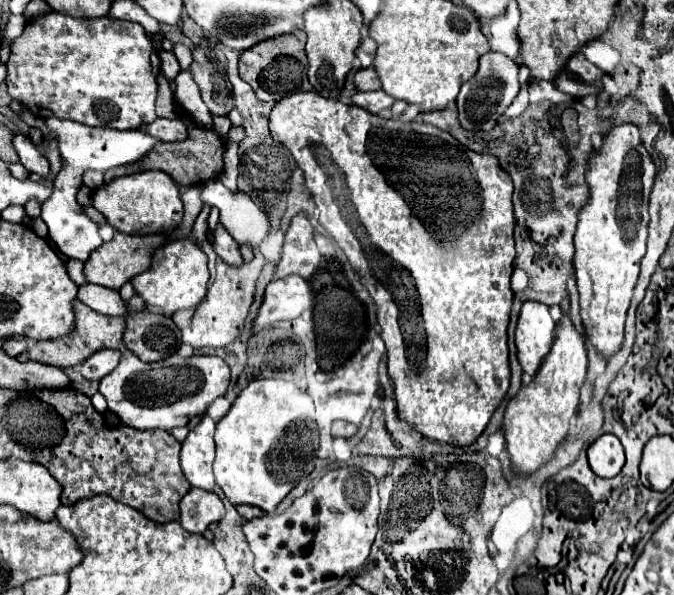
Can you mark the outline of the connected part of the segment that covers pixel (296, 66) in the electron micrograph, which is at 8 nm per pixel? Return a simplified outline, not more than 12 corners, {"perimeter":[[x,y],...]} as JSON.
{"perimeter":[[306,33],[260,41],[240,77],[268,103],[310,91]]}

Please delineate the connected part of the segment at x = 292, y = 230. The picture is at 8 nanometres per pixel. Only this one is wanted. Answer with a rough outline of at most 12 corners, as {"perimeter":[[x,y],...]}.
{"perimeter":[[306,213],[286,231],[276,275],[310,277],[320,251]]}

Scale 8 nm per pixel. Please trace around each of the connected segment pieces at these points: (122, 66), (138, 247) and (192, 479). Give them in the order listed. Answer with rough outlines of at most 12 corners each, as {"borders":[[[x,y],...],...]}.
{"borders":[[[46,13],[10,47],[36,117],[138,129],[160,57],[140,23]],[[170,231],[116,233],[84,263],[88,283],[120,289],[150,267]],[[204,415],[184,439],[180,467],[192,487],[214,489],[216,423]]]}

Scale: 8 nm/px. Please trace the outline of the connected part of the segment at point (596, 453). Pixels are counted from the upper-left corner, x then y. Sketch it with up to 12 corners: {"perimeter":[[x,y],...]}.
{"perimeter":[[602,435],[588,447],[596,475],[616,477],[624,467],[618,437]]}

